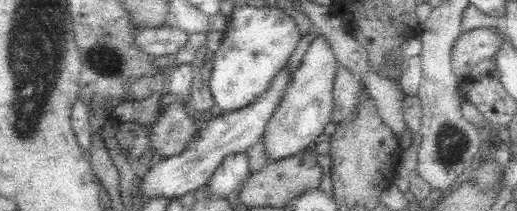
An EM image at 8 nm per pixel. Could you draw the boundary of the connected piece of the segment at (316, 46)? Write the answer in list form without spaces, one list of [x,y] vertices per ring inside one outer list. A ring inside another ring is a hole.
[[[324,37],[314,39],[308,47],[302,65],[288,80],[282,96],[264,124],[260,140],[266,162],[294,156],[312,144],[331,122],[333,108],[332,88],[335,74],[335,55]]]

